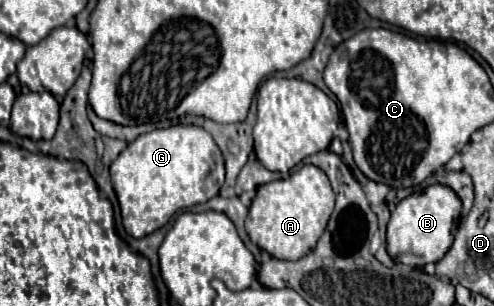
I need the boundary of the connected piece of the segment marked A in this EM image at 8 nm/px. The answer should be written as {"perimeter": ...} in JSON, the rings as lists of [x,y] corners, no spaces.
{"perimeter":[[[312,164],[302,166],[284,180],[262,184],[256,194],[258,196],[252,200],[250,214],[246,218],[246,232],[256,246],[280,260],[298,260],[312,250],[334,210],[330,180]]]}

